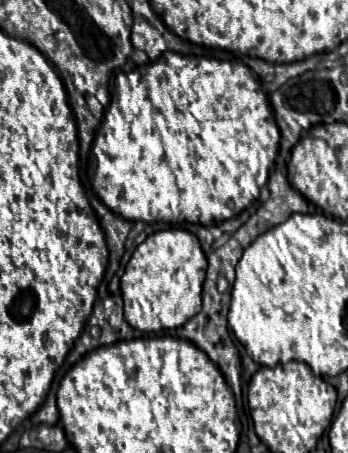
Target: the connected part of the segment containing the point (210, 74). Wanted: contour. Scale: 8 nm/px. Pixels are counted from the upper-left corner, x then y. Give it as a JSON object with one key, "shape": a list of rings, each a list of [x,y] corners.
{"shape":[[[163,53],[157,61],[147,63],[131,73],[119,73],[115,77],[115,93],[111,105],[105,109],[101,127],[93,141],[93,155],[95,155],[95,177],[93,189],[101,197],[101,201],[117,215],[123,215],[129,221],[163,221],[170,225],[193,223],[200,225],[217,225],[233,215],[239,215],[247,209],[253,201],[258,200],[260,191],[267,184],[270,171],[275,163],[280,142],[280,130],[273,121],[271,107],[267,103],[267,95],[261,89],[257,77],[243,65],[195,55],[179,55],[179,53]]]}

